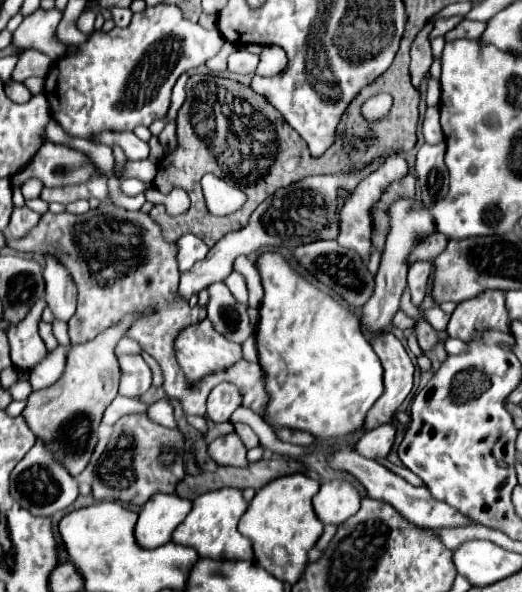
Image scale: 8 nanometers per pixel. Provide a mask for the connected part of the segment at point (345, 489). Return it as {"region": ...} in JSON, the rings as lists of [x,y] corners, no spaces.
{"region":[[[347,481],[323,483],[313,497],[313,509],[323,525],[341,525],[359,511],[359,493]]]}

